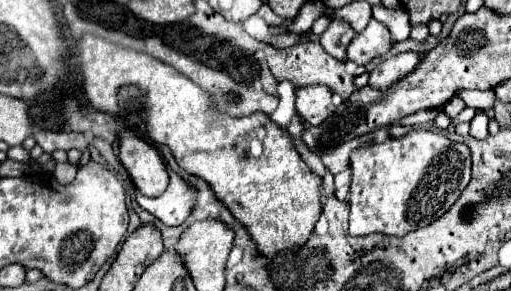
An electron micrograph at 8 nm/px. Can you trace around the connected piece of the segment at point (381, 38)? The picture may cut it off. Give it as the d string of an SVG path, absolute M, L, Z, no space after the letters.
M375 18L367 24L367 28L351 40L347 48L347 60L355 64L369 64L373 58L387 54L391 48L391 34L383 22Z

